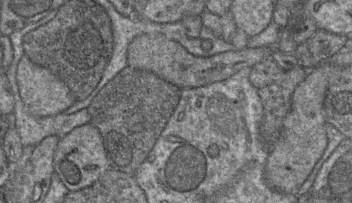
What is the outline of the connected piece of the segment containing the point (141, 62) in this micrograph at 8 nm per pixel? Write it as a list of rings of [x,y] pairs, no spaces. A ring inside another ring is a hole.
[[[146,33],[135,37],[128,46],[128,66],[152,72],[162,79],[184,88],[205,86],[223,81],[245,67],[253,67],[258,62],[270,57],[274,48],[245,47],[241,50],[226,51],[209,57],[199,57],[189,53],[181,44],[162,34]]]

